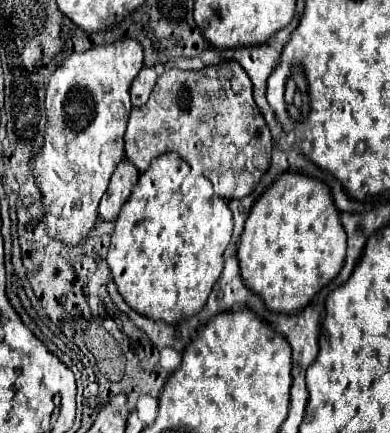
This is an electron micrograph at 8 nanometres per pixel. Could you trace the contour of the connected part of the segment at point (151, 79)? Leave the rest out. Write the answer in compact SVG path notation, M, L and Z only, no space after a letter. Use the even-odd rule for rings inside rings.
M143 67L139 75L131 83L131 103L133 107L143 107L155 87L157 81L157 71L153 67Z

